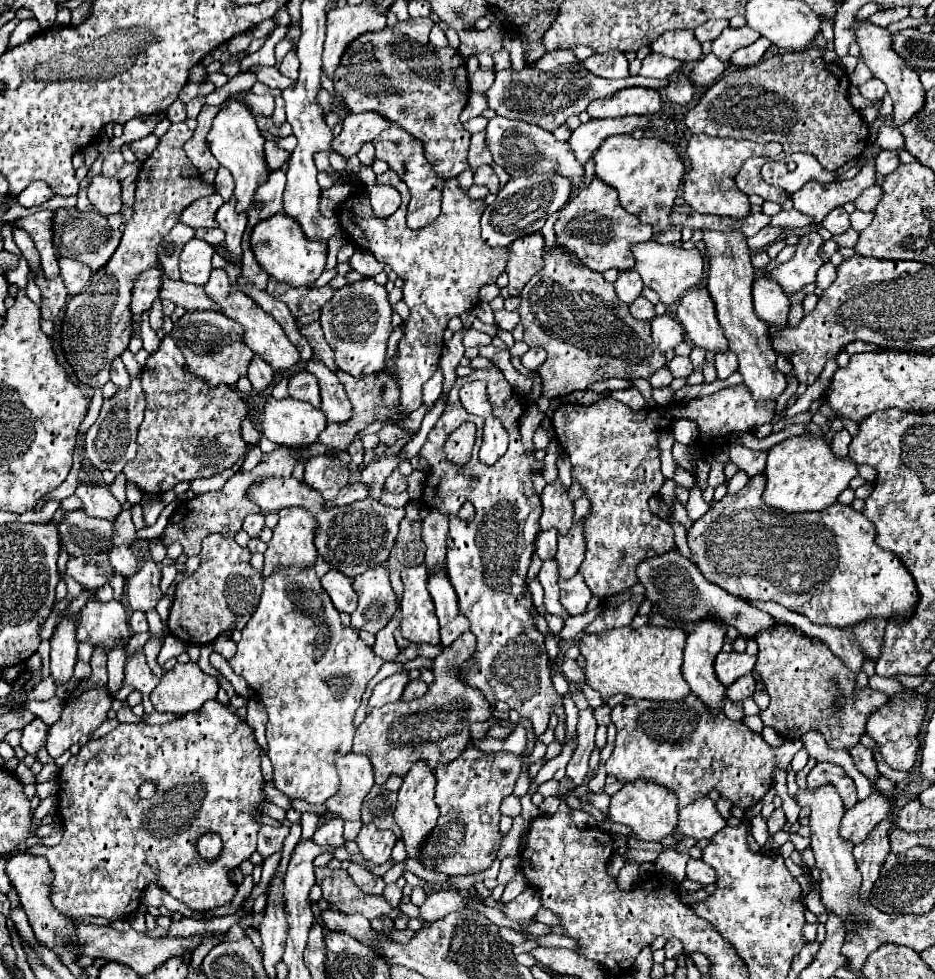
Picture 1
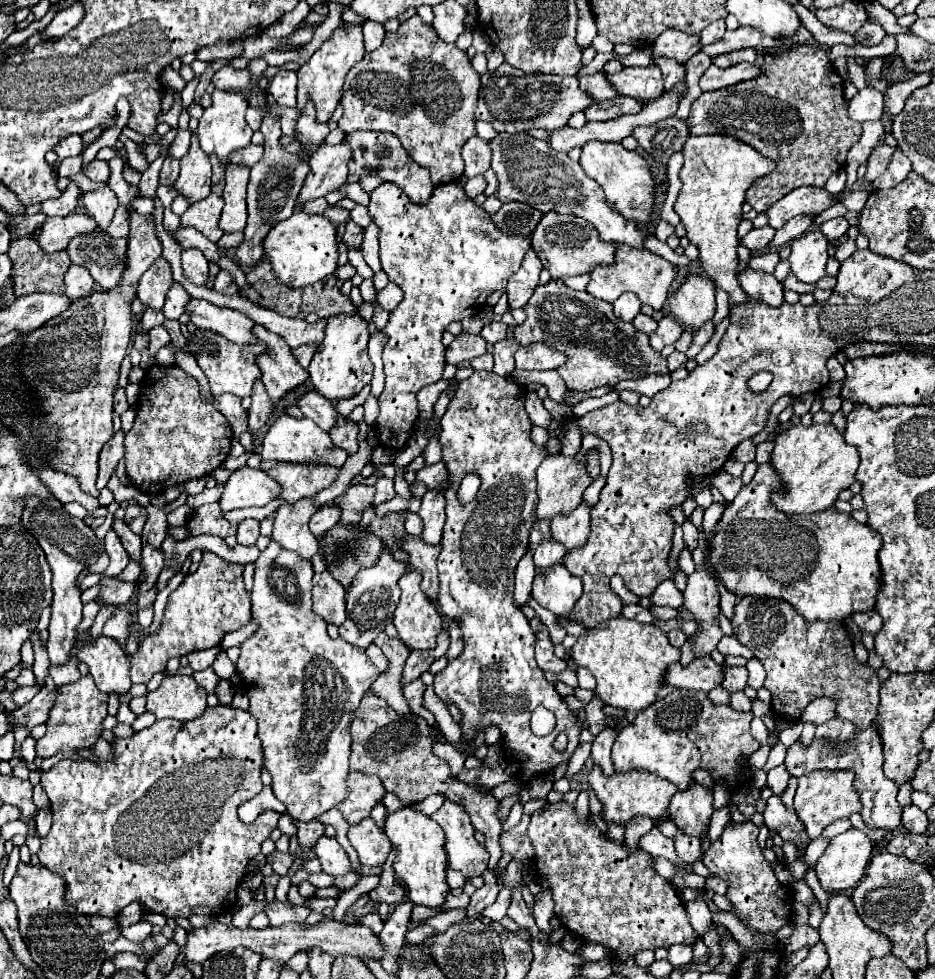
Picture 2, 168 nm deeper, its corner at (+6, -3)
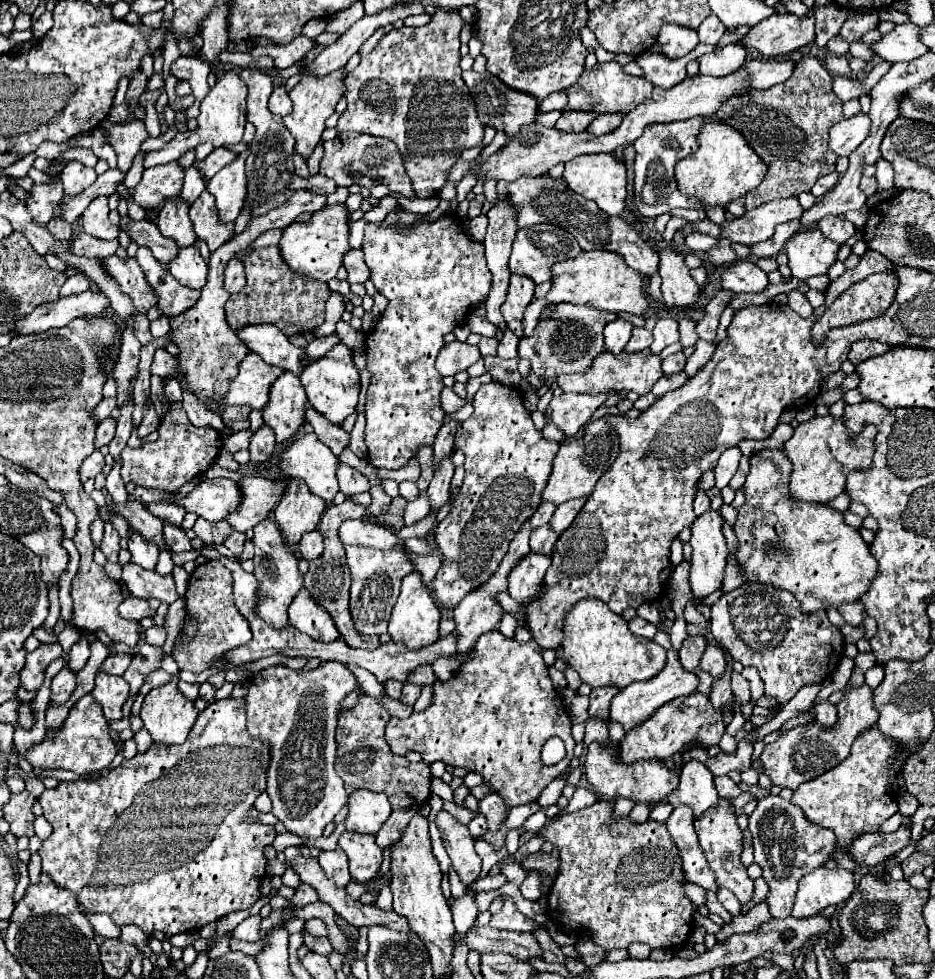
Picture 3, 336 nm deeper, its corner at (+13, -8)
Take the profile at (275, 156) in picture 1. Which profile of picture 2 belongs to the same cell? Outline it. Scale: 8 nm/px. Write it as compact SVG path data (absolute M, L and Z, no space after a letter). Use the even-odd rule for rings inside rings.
M248 144L246 148L242 150L236 150L232 152L232 156L228 158L230 164L244 164L244 166L252 166L260 160L260 156L264 154L264 148L262 146L254 146L254 144Z

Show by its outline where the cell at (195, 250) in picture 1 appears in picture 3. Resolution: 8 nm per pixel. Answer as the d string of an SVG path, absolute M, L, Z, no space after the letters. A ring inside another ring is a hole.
M185 247L169 263L169 273L185 287L201 289L207 279L207 263L201 259L197 247Z

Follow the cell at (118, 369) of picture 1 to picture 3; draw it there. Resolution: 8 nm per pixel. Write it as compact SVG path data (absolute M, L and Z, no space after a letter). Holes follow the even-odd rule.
M107 417L105 421L99 423L97 427L97 439L95 439L95 447L101 447L101 445L107 445L113 437L115 437L115 427L117 427L117 421L113 417Z

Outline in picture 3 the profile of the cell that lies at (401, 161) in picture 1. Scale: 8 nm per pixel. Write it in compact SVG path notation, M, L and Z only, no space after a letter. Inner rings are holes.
M349 135L349 137L335 137L333 141L325 141L323 149L325 149L325 155L321 159L319 173L325 177L331 177L337 185L349 187L357 183L361 187L371 189L383 183L393 193L399 193L409 199L417 197L413 193L413 183L409 181L409 175L405 173L403 157L393 145L393 141L383 137L373 137L373 135Z

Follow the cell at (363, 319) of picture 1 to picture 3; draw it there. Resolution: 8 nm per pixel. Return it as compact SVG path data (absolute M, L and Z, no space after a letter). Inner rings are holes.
M337 343L329 353L325 353L325 357L309 363L299 375L299 379L301 385L305 387L309 405L317 409L321 415L325 415L331 423L341 425L343 419L355 411L361 379L359 379L359 369L353 363L353 353L345 343Z

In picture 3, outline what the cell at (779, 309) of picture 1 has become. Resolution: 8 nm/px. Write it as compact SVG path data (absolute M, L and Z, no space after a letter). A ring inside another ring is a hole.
M739 261L723 271L721 285L733 293L763 293L769 281L753 261Z

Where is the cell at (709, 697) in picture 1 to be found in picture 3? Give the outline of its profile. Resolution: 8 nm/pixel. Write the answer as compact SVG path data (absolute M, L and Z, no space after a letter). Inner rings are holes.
M707 511L703 515L699 515L693 525L691 525L691 573L689 573L689 585L693 591L693 597L699 601L707 595L711 595L713 591L717 591L721 587L723 581L723 573L725 573L725 563L727 563L727 543L725 537L721 533L721 525L723 525L723 517L719 515L719 511Z

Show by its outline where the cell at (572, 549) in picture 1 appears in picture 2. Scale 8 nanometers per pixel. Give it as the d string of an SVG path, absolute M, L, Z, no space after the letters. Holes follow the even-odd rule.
M582 502L576 510L554 516L550 532L554 540L560 540L560 544L566 546L566 550L580 548L590 532L590 506Z

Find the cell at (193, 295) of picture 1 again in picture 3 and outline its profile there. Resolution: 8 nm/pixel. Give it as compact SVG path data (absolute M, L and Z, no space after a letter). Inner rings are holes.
M245 325L245 329L239 329L235 335L245 341L245 347L251 353L261 355L265 363L289 369L295 375L303 371L299 365L303 349L291 345L291 341L275 325Z

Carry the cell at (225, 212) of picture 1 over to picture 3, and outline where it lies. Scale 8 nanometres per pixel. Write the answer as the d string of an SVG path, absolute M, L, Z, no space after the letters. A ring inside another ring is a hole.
M249 151L239 153L239 157L231 165L223 167L207 183L207 191L213 193L217 199L221 223L233 223L243 209L245 193L247 193L247 179L245 179L247 155L249 155Z

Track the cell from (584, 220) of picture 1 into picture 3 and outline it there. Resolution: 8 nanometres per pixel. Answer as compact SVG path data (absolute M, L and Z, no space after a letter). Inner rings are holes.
M549 223L525 227L525 229L517 231L517 237L513 241L513 253L511 253L511 259L509 259L509 269L511 269L511 273L531 277L535 283L545 283L545 281L551 281L551 277L553 277L551 267L557 261L577 257L579 253L581 253L581 247L575 241L575 237L561 227L555 227L555 225L549 225Z

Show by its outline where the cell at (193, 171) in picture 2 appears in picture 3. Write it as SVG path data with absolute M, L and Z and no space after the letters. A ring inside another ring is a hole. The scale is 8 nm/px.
M167 197L163 201L163 209L157 217L157 227L165 237L171 237L177 241L179 247L187 247L195 243L193 225L189 217L191 205L181 197Z

